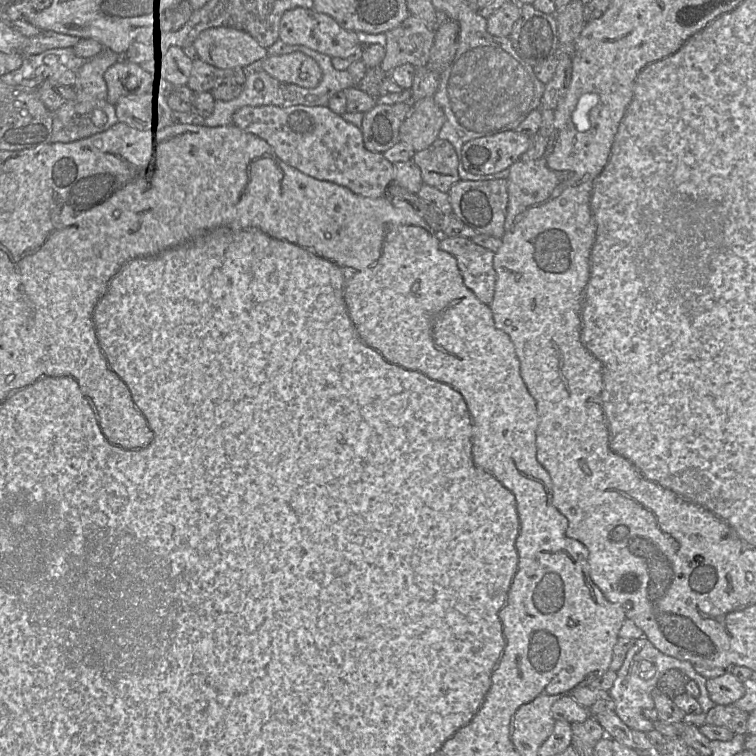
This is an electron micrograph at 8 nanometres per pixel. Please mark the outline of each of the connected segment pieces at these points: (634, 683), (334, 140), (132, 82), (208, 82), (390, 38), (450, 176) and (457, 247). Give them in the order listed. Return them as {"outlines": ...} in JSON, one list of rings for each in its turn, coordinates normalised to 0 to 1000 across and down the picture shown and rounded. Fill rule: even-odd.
{"outlines":[[[[851,841],[843,845],[839,853],[831,860],[824,878],[816,888],[815,899],[804,914],[807,923],[812,929],[812,940],[835,966],[857,970],[865,964],[864,954],[851,946],[851,939],[866,937],[864,915],[869,911],[870,899],[881,888],[889,884],[903,888],[911,898],[918,899],[923,905],[926,919],[922,926],[929,935],[929,942],[935,943],[947,933],[939,925],[934,911],[935,898],[922,890],[913,876],[901,874],[889,868],[877,865]]],[[[323,140],[310,149],[307,164],[349,184],[380,218],[417,237],[455,246],[474,258],[507,261],[513,245],[521,241],[521,217],[507,202],[485,198],[478,171],[434,140]]],[[[165,79],[146,89],[139,97],[144,138],[152,140],[157,130],[168,126],[171,120],[180,119],[183,107],[190,101],[194,101],[194,95],[184,86]],[[168,102],[169,104],[165,107]]],[[[258,77],[255,91],[246,111],[257,122],[278,122],[299,110],[321,112],[325,106],[323,90],[292,91]]],[[[542,19],[528,34],[509,45],[509,75],[503,86],[509,95],[517,97],[520,91],[534,85],[544,85],[549,90],[566,86],[575,40],[569,38],[560,26]]],[[[577,184],[566,196],[550,201],[548,216],[556,222],[562,243],[593,255],[608,238],[606,205],[601,193],[591,185]]],[[[582,312],[581,327],[603,341],[614,376],[626,385],[638,401],[648,403],[653,394],[657,369],[652,351],[655,335],[614,313]]]]}

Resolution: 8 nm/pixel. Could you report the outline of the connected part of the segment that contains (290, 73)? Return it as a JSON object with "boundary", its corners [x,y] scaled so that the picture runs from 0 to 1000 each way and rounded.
{"boundary":[[[396,67],[374,73],[353,73],[345,81],[348,91],[372,110],[413,116],[426,104],[426,93],[421,83]]]}

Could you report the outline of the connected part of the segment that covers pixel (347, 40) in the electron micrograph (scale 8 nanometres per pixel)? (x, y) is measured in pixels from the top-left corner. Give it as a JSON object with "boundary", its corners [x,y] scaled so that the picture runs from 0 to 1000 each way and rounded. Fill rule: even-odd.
{"boundary":[[[392,9],[378,15],[369,36],[369,52],[382,60],[401,60],[435,75],[459,75],[476,58],[472,42],[452,37],[438,21],[414,11]]]}

